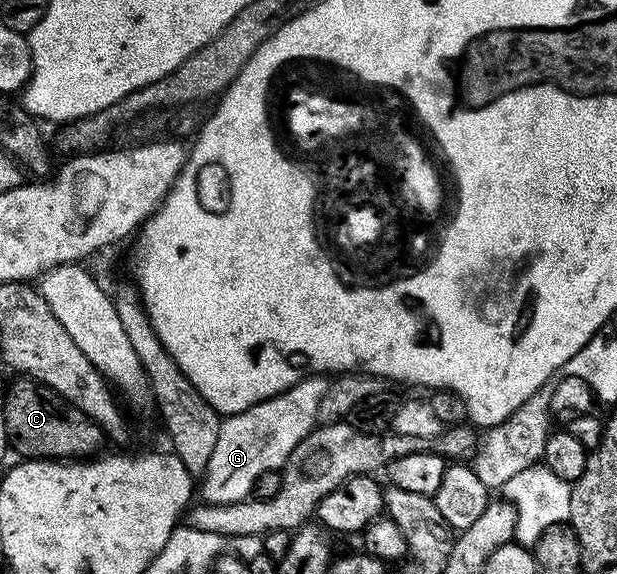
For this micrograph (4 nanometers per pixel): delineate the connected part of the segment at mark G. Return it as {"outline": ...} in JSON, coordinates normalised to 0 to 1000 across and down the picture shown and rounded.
{"outline":[[[502,655],[480,666],[452,690],[439,690],[394,718],[360,726],[355,760],[348,767],[348,780],[342,786],[342,801],[335,801],[332,824],[323,833],[324,873],[342,882],[395,875],[408,862],[413,836],[426,829],[426,822],[455,819],[465,794],[478,787],[478,774],[485,774],[485,767],[498,761],[515,740],[517,704],[524,699],[524,683],[530,683],[532,674],[533,666],[525,657]]]}

